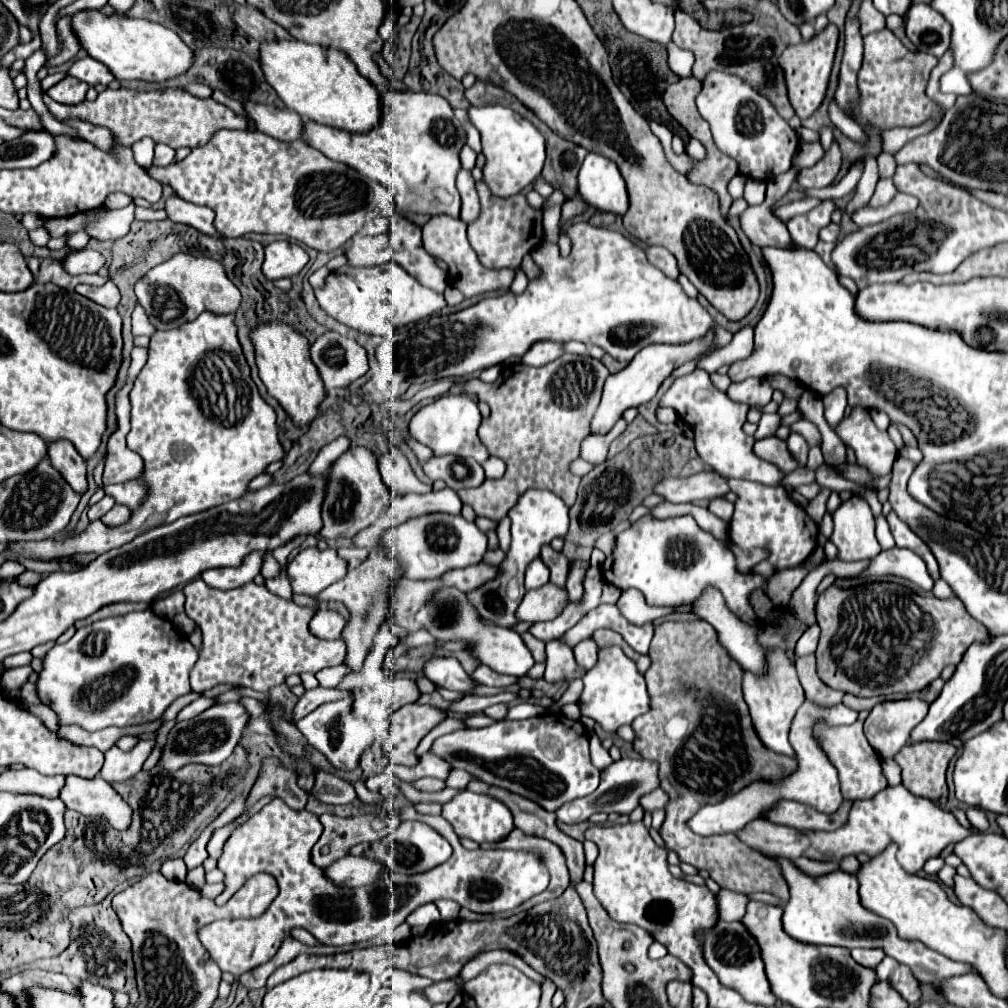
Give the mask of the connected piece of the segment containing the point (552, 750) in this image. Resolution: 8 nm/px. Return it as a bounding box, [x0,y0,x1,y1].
[431,712,599,812]

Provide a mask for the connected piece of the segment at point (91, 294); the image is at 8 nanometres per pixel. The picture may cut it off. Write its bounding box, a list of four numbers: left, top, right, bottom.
[75,282,121,308]

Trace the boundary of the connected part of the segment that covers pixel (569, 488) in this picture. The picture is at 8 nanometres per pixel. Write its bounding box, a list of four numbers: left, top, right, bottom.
[459,354,609,522]

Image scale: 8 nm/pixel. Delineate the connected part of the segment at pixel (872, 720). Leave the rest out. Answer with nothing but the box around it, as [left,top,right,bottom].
[865,698,929,758]

